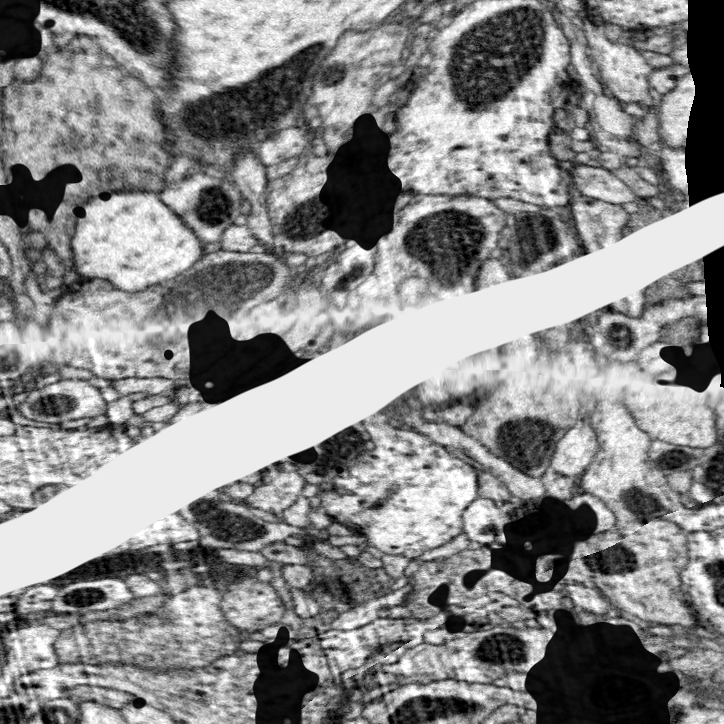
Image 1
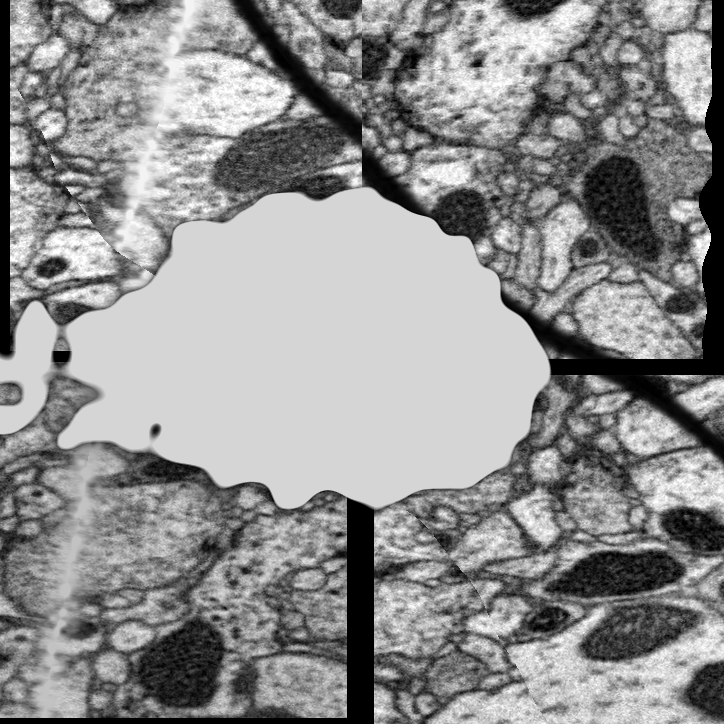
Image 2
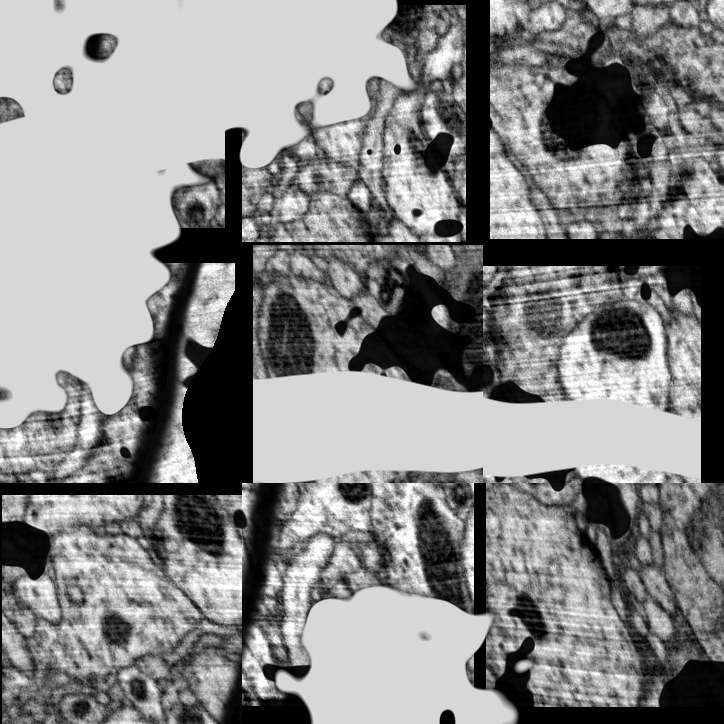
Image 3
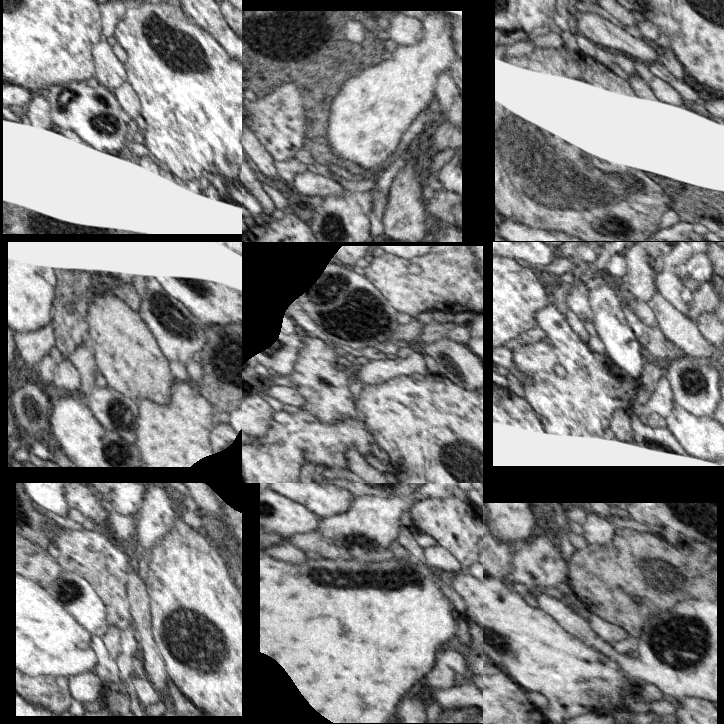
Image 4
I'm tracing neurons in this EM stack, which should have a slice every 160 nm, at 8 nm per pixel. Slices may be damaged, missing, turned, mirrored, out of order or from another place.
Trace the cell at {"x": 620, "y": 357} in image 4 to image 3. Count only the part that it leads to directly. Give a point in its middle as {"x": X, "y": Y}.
{"x": 38, "y": 592}

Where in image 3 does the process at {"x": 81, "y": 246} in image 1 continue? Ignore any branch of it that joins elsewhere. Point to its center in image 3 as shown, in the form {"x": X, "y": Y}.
{"x": 615, "y": 368}

